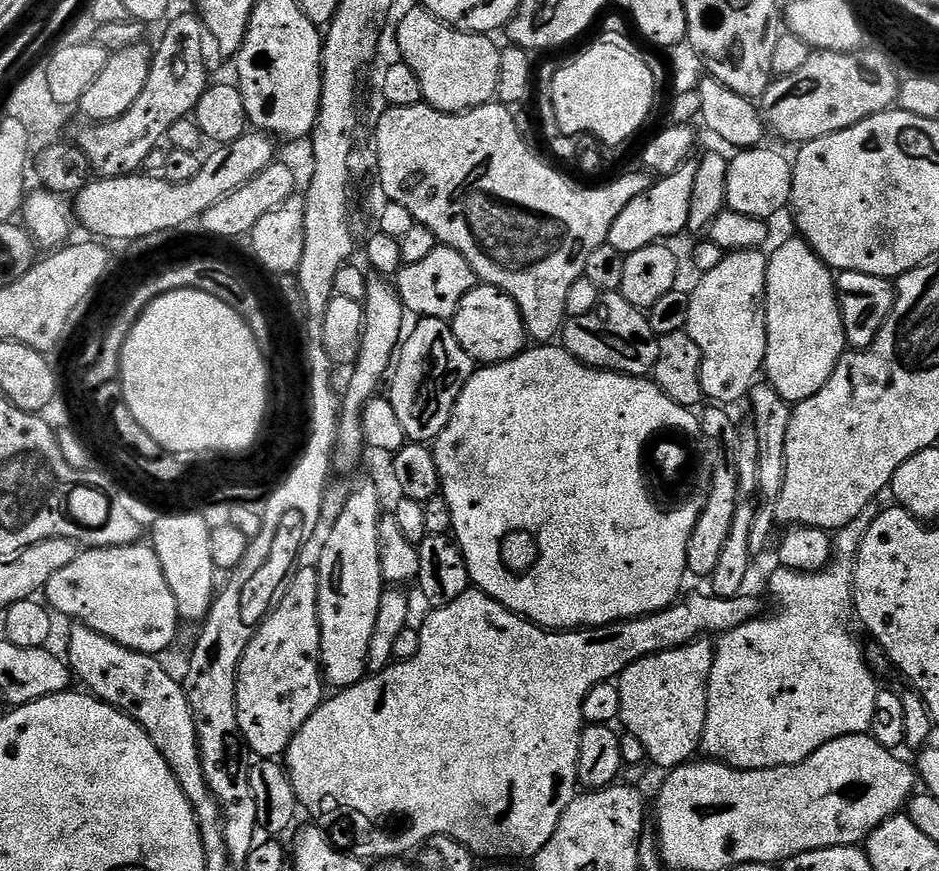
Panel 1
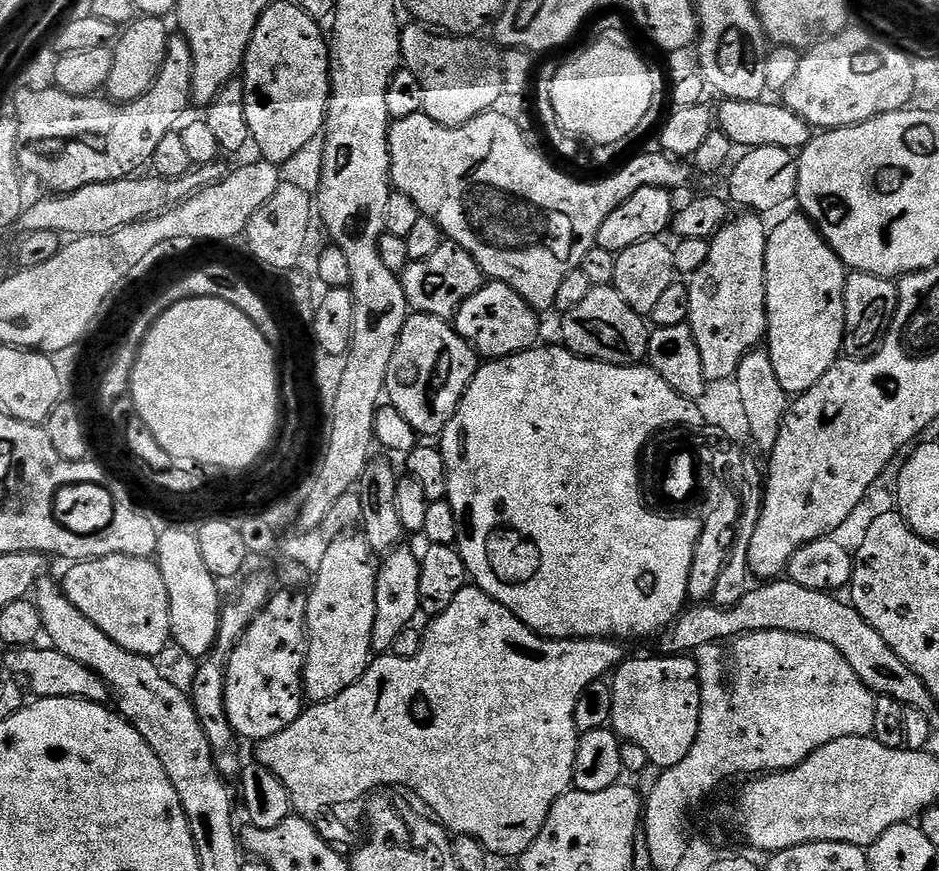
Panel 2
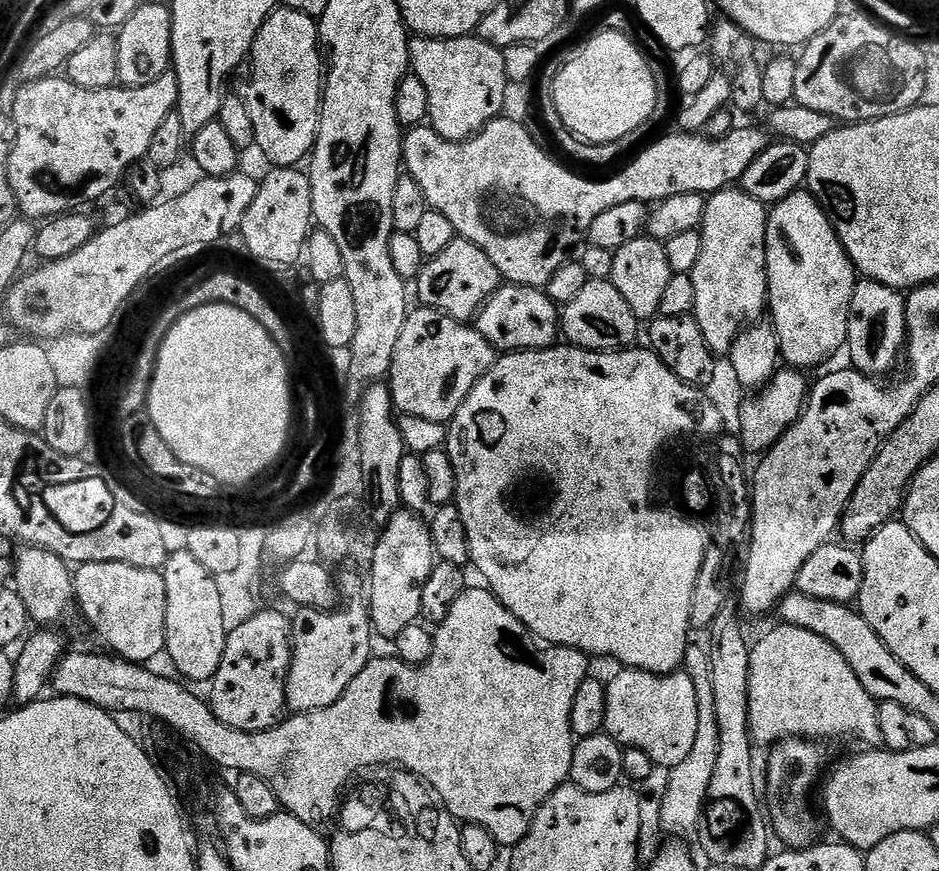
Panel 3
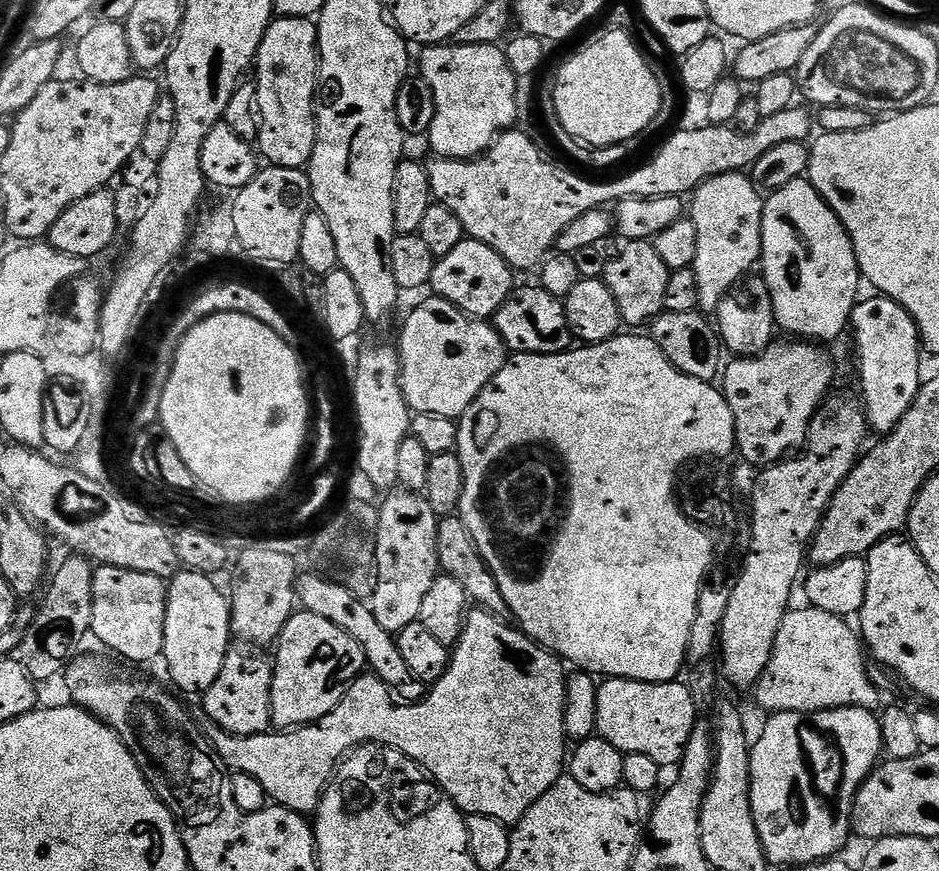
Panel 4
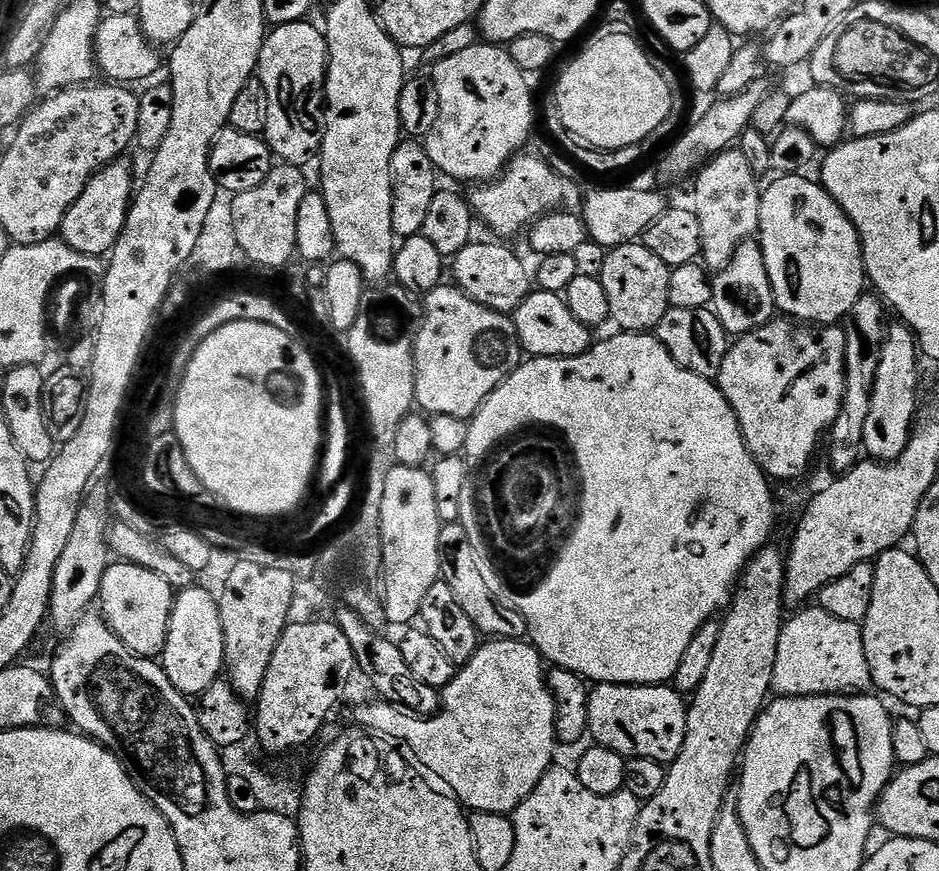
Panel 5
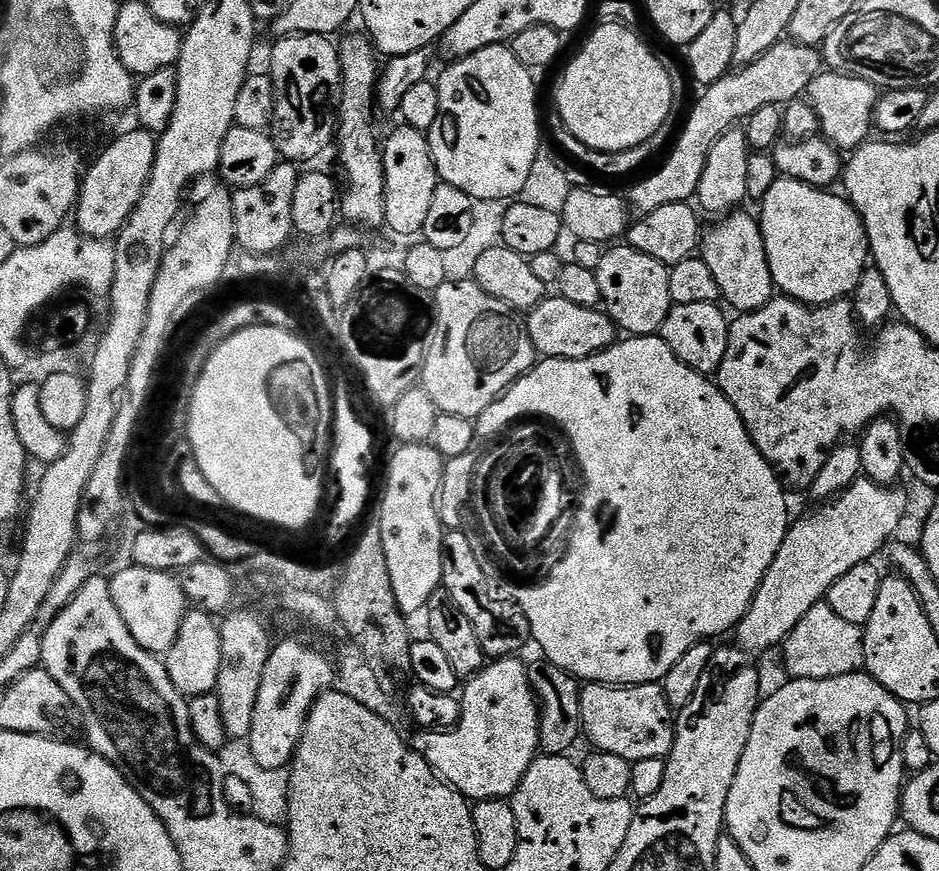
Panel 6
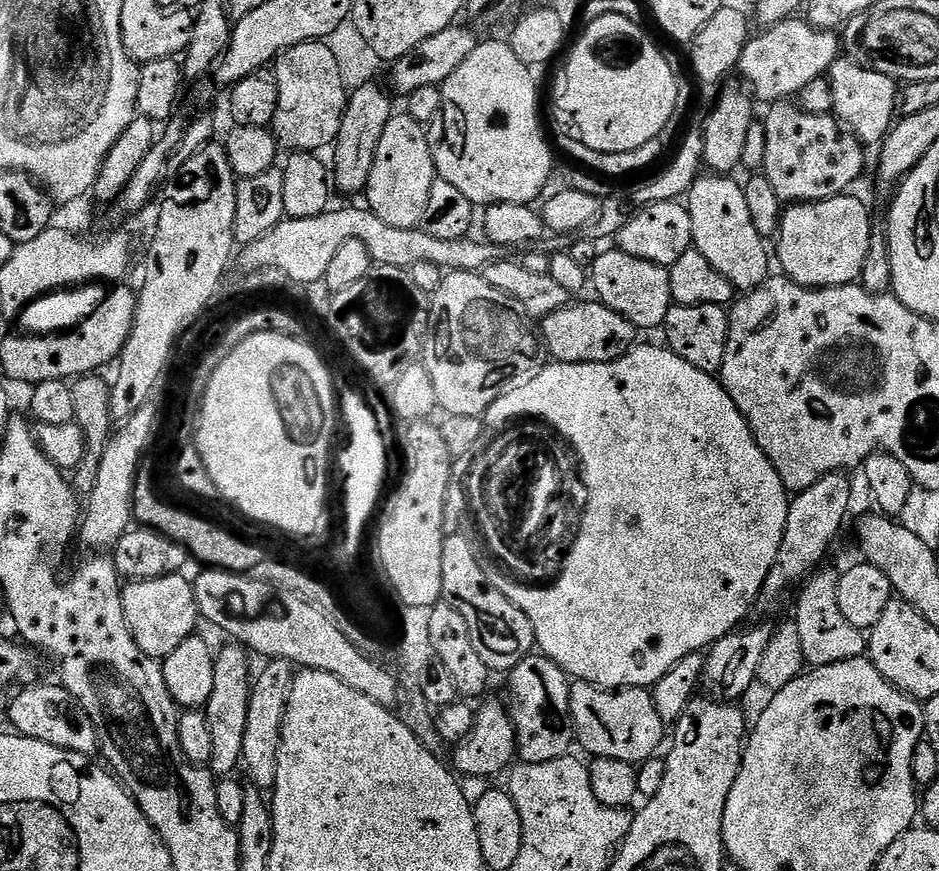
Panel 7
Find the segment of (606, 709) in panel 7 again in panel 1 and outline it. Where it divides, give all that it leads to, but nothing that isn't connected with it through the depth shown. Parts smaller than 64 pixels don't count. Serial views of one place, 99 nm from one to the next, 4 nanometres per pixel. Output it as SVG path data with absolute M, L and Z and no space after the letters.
M701 638L681 648L642 658L625 668L618 677L622 694L619 723L624 724L624 732L634 734L634 738L642 741L648 760L663 770L687 764L701 751L700 740L706 726L708 683L715 657L713 641Z

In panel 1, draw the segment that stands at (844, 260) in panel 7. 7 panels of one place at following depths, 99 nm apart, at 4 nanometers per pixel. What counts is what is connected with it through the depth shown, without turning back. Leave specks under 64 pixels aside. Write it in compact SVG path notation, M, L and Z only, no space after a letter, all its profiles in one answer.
M803 238L795 239L778 245L768 256L768 337L762 369L767 383L792 406L801 404L826 386L830 374L834 374L836 363L844 357L848 348L833 269L816 255Z

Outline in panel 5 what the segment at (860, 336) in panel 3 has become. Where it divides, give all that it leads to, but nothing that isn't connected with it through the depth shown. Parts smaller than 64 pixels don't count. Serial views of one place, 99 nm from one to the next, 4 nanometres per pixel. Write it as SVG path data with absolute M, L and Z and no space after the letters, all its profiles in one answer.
M903 322L889 327L884 334L882 358L878 362L878 376L874 378L874 390L870 398L870 414L866 418L864 452L873 460L896 460L906 450L912 437L914 421L918 416L916 391L920 388L920 360L916 335Z

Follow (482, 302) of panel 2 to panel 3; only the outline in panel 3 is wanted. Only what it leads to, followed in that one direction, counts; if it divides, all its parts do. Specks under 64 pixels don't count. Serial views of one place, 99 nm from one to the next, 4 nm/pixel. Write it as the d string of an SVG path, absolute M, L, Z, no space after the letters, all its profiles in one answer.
M505 283L481 306L474 327L497 353L533 352L539 348L551 348L557 343L562 332L561 315L561 309L545 289Z

